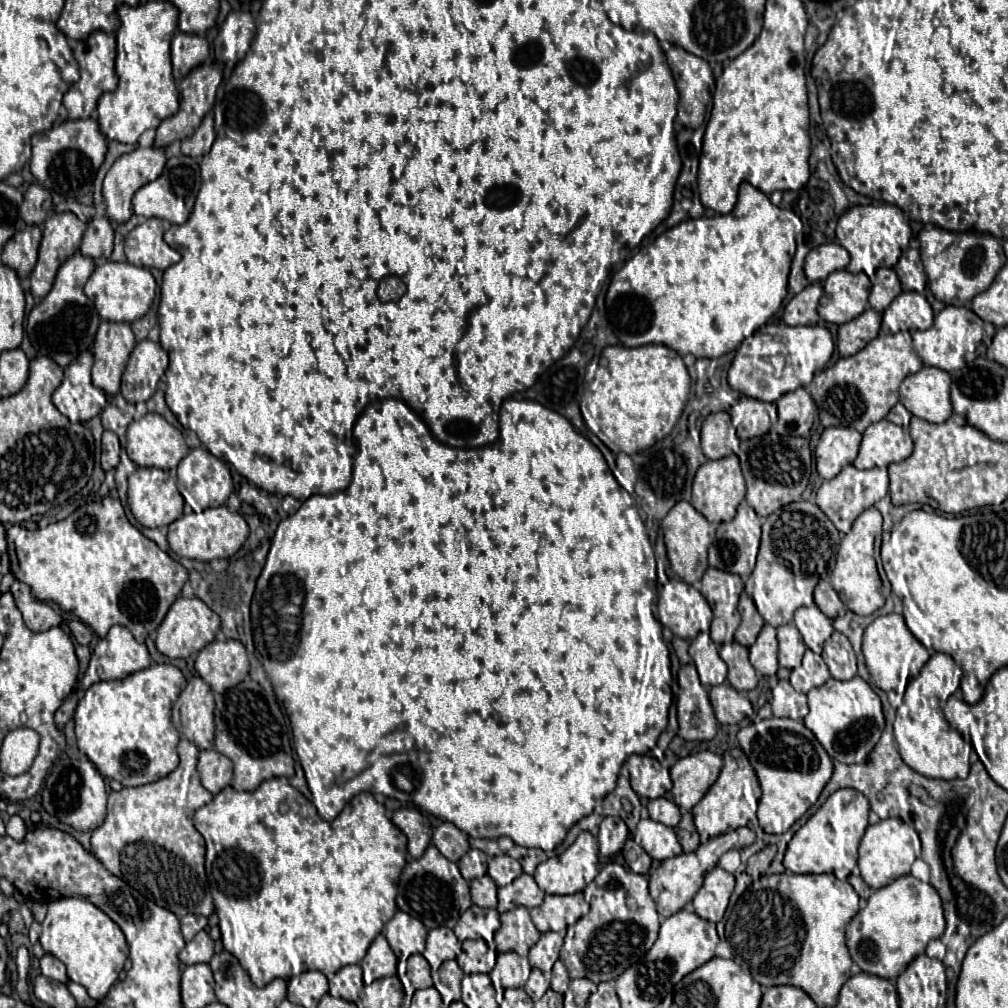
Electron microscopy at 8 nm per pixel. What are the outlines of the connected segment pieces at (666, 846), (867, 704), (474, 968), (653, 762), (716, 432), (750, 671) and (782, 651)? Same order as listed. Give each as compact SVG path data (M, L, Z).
M651 818L641 820L635 828L633 840L653 858L653 860L667 860L681 854L681 844L673 828L655 822Z
M855 676L845 682L829 678L821 688L811 690L807 698L809 714L805 716L805 726L815 734L827 754L833 760L845 764L863 762L873 750L873 746L879 742L881 732L885 728L881 700L873 692L873 688L861 676Z
M493 934L493 946L491 946L487 940L483 940L483 938L467 938L467 940L459 940L462 944L462 953L456 958L456 960L465 974L489 974L494 968L497 960L497 949L494 935L495 934Z
M629 756L625 762L631 788L643 798L661 798L672 788L669 769L653 756Z
M715 412L705 418L701 428L701 448L709 460L738 453L740 439L727 412Z
M733 642L733 658L729 662L729 674L727 680L729 684L739 690L739 692L749 692L757 686L757 674L755 668L749 662L749 648Z
M785 624L777 628L777 640L779 640L779 666L793 670L801 664L805 642L799 634L799 630L793 624Z

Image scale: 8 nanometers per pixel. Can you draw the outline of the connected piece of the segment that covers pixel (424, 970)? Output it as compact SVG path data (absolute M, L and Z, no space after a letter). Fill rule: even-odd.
M413 954L407 960L407 976L413 982L413 986L417 990L421 988L431 988L433 980L431 980L431 968L427 966L427 960L421 954Z

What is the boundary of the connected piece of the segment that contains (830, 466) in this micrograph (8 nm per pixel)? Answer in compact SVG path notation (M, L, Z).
M825 428L815 448L817 472L823 480L835 478L857 458L861 434L851 428Z

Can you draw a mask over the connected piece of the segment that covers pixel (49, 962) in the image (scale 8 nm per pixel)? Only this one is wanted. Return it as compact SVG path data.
M45 954L39 962L41 962L41 972L43 972L47 978L53 978L53 980L63 982L63 984L69 980L67 974L65 974L65 964L63 964L61 960L57 960L55 956Z

